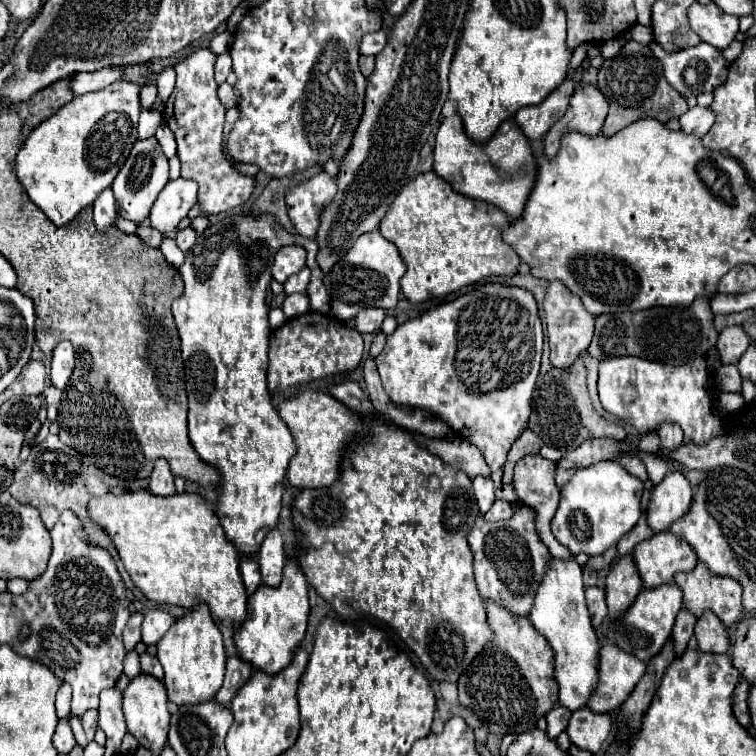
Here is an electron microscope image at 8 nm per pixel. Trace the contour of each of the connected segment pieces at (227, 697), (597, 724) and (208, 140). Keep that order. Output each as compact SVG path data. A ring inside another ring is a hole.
M233 656L227 660L227 674L225 674L225 682L219 690L219 694L215 696L215 702L217 704L223 704L223 706L229 706L229 702L233 700L233 694L251 678L253 674L253 668L243 662L241 658Z
M579 708L571 714L565 730L577 748L597 754L611 732L611 718L607 714L595 714L589 708Z
M197 50L175 66L177 84L173 94L167 100L163 110L163 120L171 128L177 140L177 156L181 160L181 176L191 178L199 184L197 204L201 208L201 216L221 214L235 206L241 206L249 200L255 188L255 176L241 174L233 170L227 156L221 152L223 124L227 108L217 98L217 82L213 78L215 72L215 54L211 50Z

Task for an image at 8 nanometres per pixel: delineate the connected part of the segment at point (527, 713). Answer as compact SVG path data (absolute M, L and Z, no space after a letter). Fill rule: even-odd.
M493 600L485 602L487 606L487 618L489 618L489 626L495 632L495 638L491 642L489 648L485 648L463 672L463 676L459 676L459 702L467 708L471 708L479 720L485 724L487 730L495 732L495 734L521 734L521 732L529 732L535 730L537 720L543 718L555 704L557 704L557 680L553 676L553 652L551 646L547 646L545 636L541 636L533 624L529 622L529 618L525 616L515 616L513 612L509 612L507 608L495 604Z

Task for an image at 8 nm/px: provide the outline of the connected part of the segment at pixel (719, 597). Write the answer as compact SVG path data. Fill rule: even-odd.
M699 562L691 572L681 572L675 574L675 582L677 586L683 590L683 606L693 612L697 618L705 612L711 610L725 626L737 622L743 606L741 606L741 584L737 580L731 580L729 576L715 576L711 572L707 572L707 566L703 562Z

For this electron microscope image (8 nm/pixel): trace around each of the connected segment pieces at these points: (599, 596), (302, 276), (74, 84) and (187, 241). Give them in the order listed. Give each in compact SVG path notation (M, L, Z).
M589 586L585 590L585 600L587 600L587 608L591 614L591 624L593 628L599 628L599 624L603 622L603 618L607 616L607 606L605 606L605 592L597 586Z
M307 266L303 268L303 272L299 272L295 276L289 276L289 280L285 280L285 284L283 284L285 294L305 292L307 290L307 284L309 284L309 276L311 276L311 270Z
M101 68L97 72L81 72L81 74L73 74L69 80L69 88L73 92L73 96L81 96L85 92L93 92L93 90L101 90L117 80L121 80L125 76L125 68Z
M189 226L189 228L185 228L185 230L181 230L181 232L177 234L175 242L177 242L177 246L179 246L183 252L187 252L187 250L195 244L195 238L197 238L197 234L195 234L195 230Z

